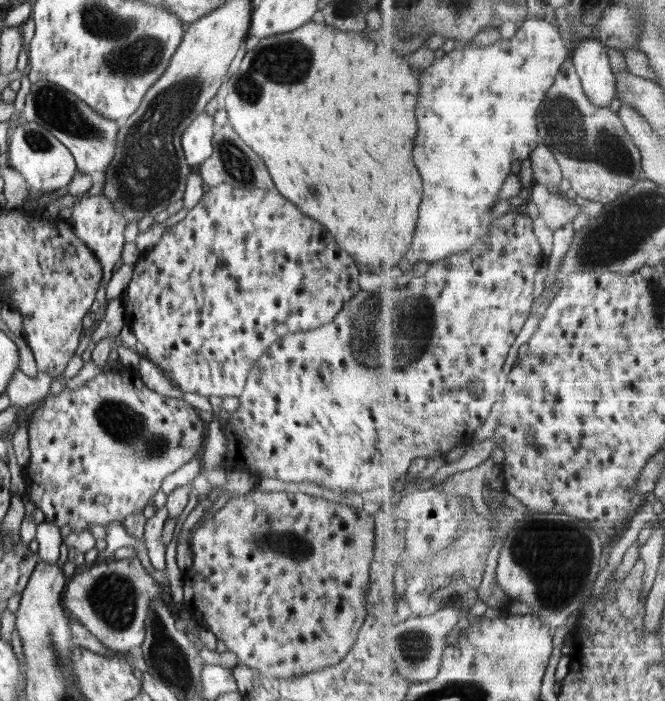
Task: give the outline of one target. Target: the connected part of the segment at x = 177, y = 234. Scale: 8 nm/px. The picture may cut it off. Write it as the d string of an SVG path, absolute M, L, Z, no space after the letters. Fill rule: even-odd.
M220 183L210 187L194 208L180 219L174 226L167 227L160 241L150 249L145 249L140 258L133 265L133 275L125 290L128 301L125 303L128 312L134 311L134 318L130 320L130 329L137 339L146 348L146 358L157 364L163 374L183 393L196 393L202 396L240 396L243 392L248 374L256 360L274 343L280 336L316 330L330 322L342 310L347 299L351 299L360 289L368 284L369 280L355 260L338 246L334 240L334 234L322 226L316 224L316 220L310 219L303 212L284 198L277 190L261 188L238 188L228 183Z

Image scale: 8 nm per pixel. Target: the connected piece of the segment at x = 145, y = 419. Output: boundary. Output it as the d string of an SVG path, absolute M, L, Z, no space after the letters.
M126 368L120 372L107 372L106 370L99 373L93 380L88 380L78 388L64 388L58 394L49 392L43 398L44 402L32 414L30 425L27 428L30 444L30 461L22 467L23 478L26 483L26 491L30 494L30 500L34 502L36 508L44 512L44 520L54 524L54 526L70 526L70 530L82 531L88 529L92 524L109 524L112 522L123 521L130 514L138 512L149 512L153 507L154 494L162 484L162 480L178 470L184 464L195 458L200 447L203 447L206 441L204 429L207 424L198 416L197 410L192 407L183 398L167 397L157 394L154 390L147 388L135 368Z

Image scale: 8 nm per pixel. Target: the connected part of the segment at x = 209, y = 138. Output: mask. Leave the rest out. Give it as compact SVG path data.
M202 112L182 133L182 150L191 168L201 165L208 157L212 156L213 148L213 117Z

